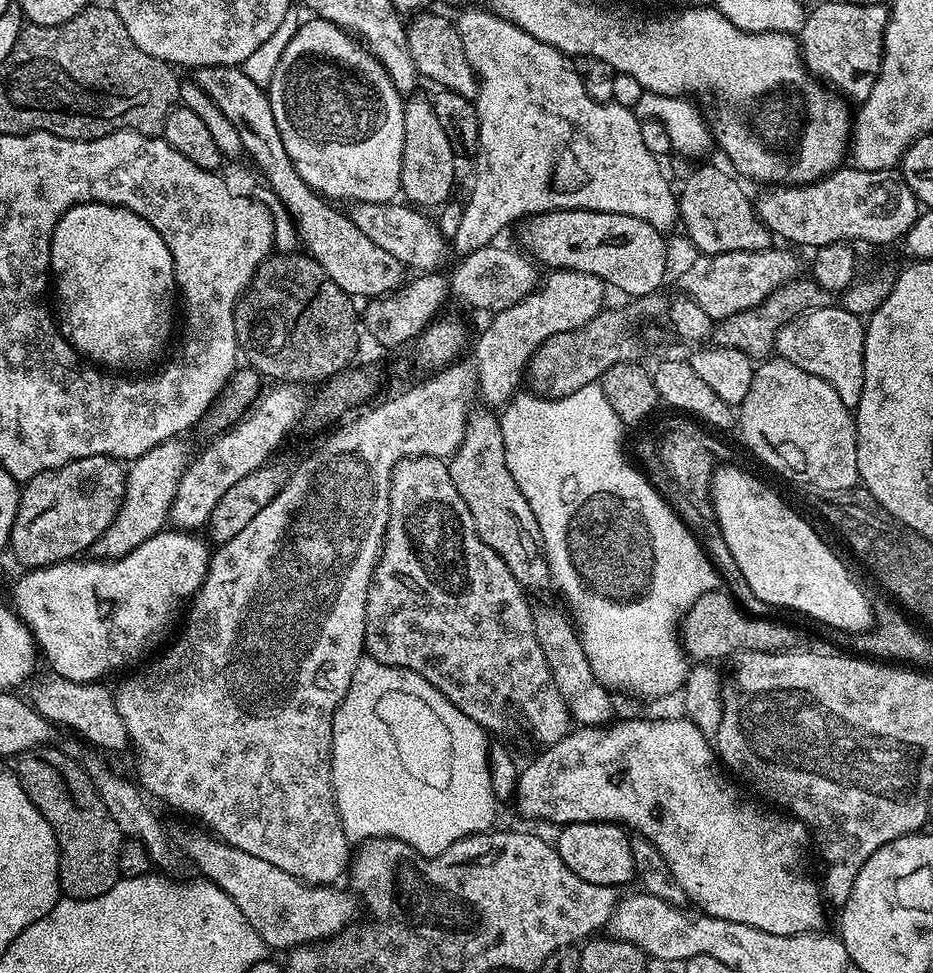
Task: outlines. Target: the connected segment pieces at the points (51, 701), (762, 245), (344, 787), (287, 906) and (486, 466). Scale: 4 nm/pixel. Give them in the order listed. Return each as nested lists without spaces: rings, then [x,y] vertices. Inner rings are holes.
[[[55,674],[47,675],[33,686],[32,696],[30,695],[32,707],[36,709],[38,714],[42,714],[42,718],[46,718],[54,726],[60,727],[61,724],[62,727],[69,728],[70,731],[77,732],[80,736],[85,736],[94,747],[105,748],[108,752],[120,752],[123,748],[127,749],[129,747],[126,726],[122,722],[122,714],[118,714],[113,689],[111,687],[107,688],[107,683],[83,684]]]
[[[704,164],[701,168],[694,169],[685,178],[684,185],[678,188],[682,228],[684,224],[693,246],[697,248],[695,251],[713,256],[723,252],[766,250],[773,247],[774,237],[770,229],[760,221],[753,197],[748,197],[739,184],[741,181],[731,171],[728,172],[723,172],[712,164]]]
[[[364,655],[354,666],[350,690],[332,723],[332,789],[344,837],[349,842],[389,836],[410,845],[418,854],[437,856],[454,842],[489,831],[498,802],[490,786],[489,733],[466,718],[426,678],[405,668],[387,668]]]
[[[196,834],[186,842],[186,852],[209,883],[216,884],[245,915],[250,926],[269,948],[282,952],[303,944],[330,940],[353,923],[358,900],[340,886],[307,884],[244,850],[207,834]]]
[[[476,406],[469,412],[462,442],[447,465],[450,478],[458,494],[462,494],[462,502],[466,502],[466,510],[470,510],[474,530],[478,530],[482,542],[486,542],[486,546],[506,562],[506,570],[514,574],[521,588],[532,593],[549,587],[552,571],[544,554],[538,518],[534,518],[530,502],[526,502],[522,490],[518,490],[518,482],[514,482],[514,474],[510,474],[510,466],[506,466],[500,418],[491,407]]]

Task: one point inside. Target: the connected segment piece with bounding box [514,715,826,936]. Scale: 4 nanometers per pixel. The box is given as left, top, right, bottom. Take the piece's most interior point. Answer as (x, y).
(738, 861)

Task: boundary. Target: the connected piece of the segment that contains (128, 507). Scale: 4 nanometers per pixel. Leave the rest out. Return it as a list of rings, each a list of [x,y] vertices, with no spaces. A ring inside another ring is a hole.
[[[180,438],[167,440],[154,446],[146,454],[142,454],[137,460],[131,461],[126,472],[128,481],[124,491],[124,501],[106,534],[102,534],[102,538],[98,538],[94,546],[97,557],[117,560],[119,556],[130,554],[130,550],[138,550],[138,546],[154,538],[154,534],[165,531],[172,514],[174,494],[190,463],[188,448],[182,441],[183,439]]]

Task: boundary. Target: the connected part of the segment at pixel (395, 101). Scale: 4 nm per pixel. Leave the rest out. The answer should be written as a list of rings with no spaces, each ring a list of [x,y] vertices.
[[[308,18],[301,23],[299,30],[290,38],[286,50],[282,50],[282,58],[278,58],[278,70],[274,70],[274,78],[270,78],[266,89],[270,98],[270,110],[274,110],[274,122],[278,122],[278,134],[282,134],[282,146],[286,146],[286,154],[294,162],[294,170],[308,183],[314,191],[332,202],[378,202],[386,204],[395,201],[401,195],[400,175],[402,174],[402,138],[404,137],[404,101],[405,97],[390,82],[386,70],[375,56],[368,51],[361,41],[350,32],[344,32],[329,20]]]

